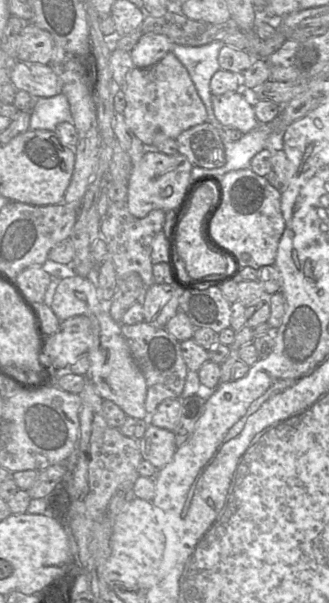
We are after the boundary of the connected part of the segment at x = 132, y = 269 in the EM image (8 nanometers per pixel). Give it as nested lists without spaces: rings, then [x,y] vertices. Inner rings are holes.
[[[126,200],[109,203],[105,215],[100,221],[100,236],[105,240],[108,254],[114,264],[118,278],[130,273],[137,273],[146,288],[154,284],[153,263],[151,260],[152,243],[156,235],[163,231],[166,212],[152,210],[144,218],[134,217],[128,210]]]

